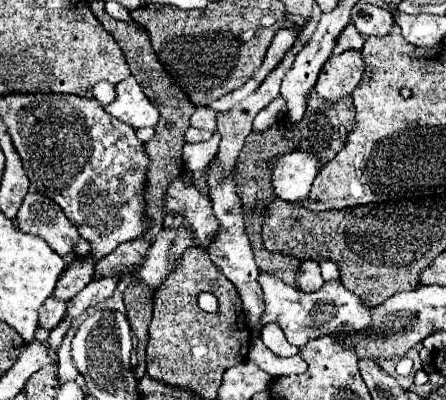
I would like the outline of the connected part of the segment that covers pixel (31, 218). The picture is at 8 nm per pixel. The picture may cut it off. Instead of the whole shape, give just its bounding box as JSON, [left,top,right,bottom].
[17,191,79,257]

